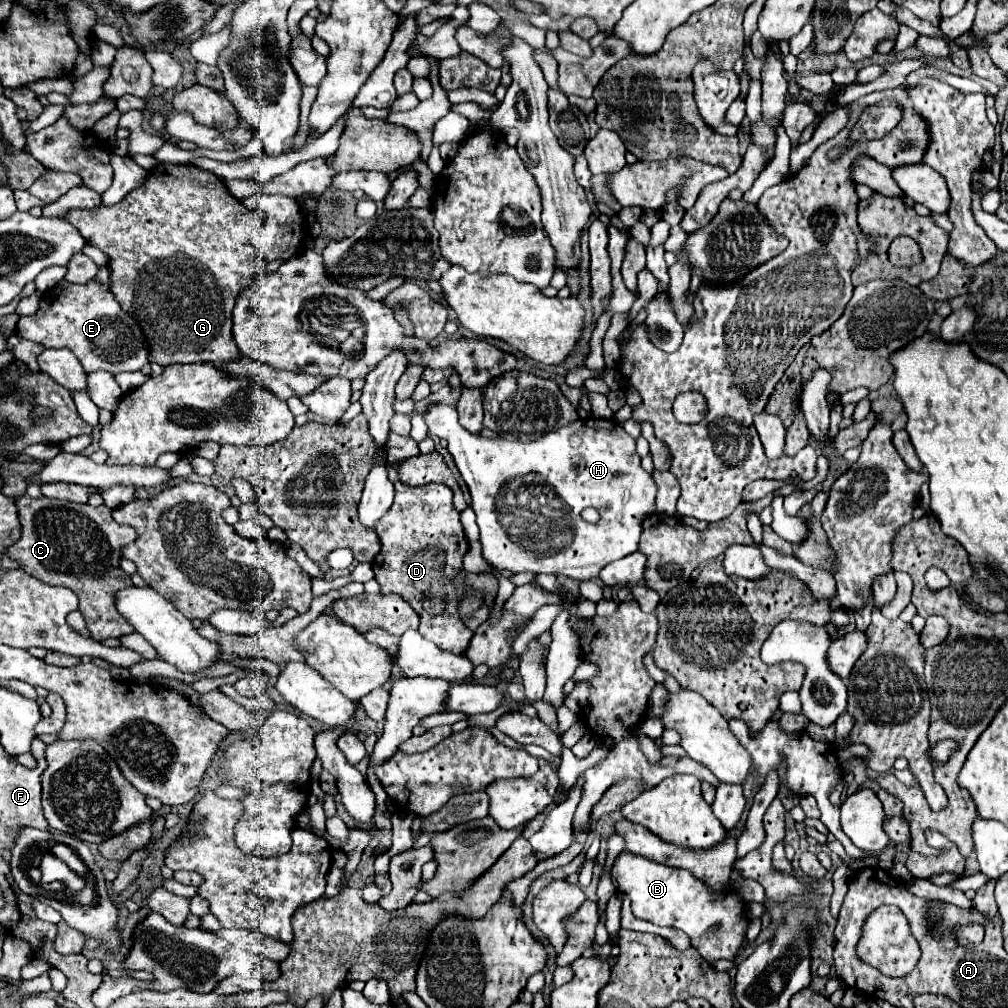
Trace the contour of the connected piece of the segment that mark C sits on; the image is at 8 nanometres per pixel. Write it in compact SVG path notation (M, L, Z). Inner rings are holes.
M29 495L17 497L15 503L17 503L19 515L21 515L23 535L15 545L7 547L7 555L11 559L19 561L21 569L25 573L29 573L31 577L35 577L47 585L67 587L73 593L77 593L79 611L85 617L91 639L103 641L107 637L123 637L127 633L133 633L133 627L127 621L123 621L123 617L119 615L119 611L113 605L113 591L131 585L129 575L125 571L121 571L121 567L119 567L119 559L121 559L121 547L135 541L135 537L137 537L135 529L115 523L111 517L111 509L107 505L91 507L87 503L81 505L81 503L71 503L71 501L47 499L47 497L31 499Z

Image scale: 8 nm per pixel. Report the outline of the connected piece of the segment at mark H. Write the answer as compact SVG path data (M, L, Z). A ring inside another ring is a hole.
M433 403L425 413L425 423L429 433L443 437L449 445L449 453L469 487L471 509L477 515L477 525L481 529L483 557L495 569L509 569L513 573L553 573L565 575L575 581L589 581L599 575L599 571L633 551L637 551L639 535L643 531L643 521L647 515L657 511L657 485L651 473L641 467L641 457L635 449L635 439L625 433L625 429L613 419L575 419L557 431L545 433L535 441L507 441L507 439L485 439L481 435L467 433L457 423L457 409L445 403ZM511 507L561 507L559 513L541 515L525 513L517 515ZM595 507L601 515L597 525L587 523L581 511Z

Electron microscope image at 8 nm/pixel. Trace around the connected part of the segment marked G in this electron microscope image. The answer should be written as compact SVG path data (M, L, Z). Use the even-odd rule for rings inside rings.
M159 163L157 167L153 167L147 173L147 179L141 187L133 189L123 201L111 205L111 207L95 207L95 209L75 209L67 215L67 221L73 223L81 235L87 239L87 243L91 243L93 247L101 249L107 257L109 257L109 279L111 279L111 291L117 297L119 305L123 311L131 313L143 333L147 333L149 339L149 349L151 349L151 361L167 367L173 363L225 363L225 361L235 361L241 357L233 335L231 335L231 311L235 305L237 295L253 281L253 277L265 267L265 261L257 255L257 251L253 249L251 241L247 235L251 235L251 229L256 229L256 226L263 225L263 215L257 211L247 209L245 205L241 205L239 199L231 197L231 193L227 191L223 179L219 179L217 175L213 175L207 169L201 169L197 165L171 165L171 163Z

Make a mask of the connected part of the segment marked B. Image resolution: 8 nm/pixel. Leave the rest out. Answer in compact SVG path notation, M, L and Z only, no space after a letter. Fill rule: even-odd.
M629 851L617 855L611 879L619 893L629 895L635 917L661 927L667 925L685 931L691 937L693 947L699 949L701 957L709 963L715 963L719 959L733 961L739 945L747 941L749 905L731 887L717 893L703 879L691 875L687 869L675 869ZM713 925L719 925L719 929L713 931Z

